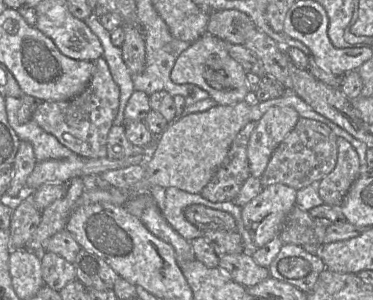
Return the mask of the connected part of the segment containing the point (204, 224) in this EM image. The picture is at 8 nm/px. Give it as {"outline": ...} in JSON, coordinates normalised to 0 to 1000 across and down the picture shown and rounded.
{"outline":[[[520,680],[496,693],[493,720],[507,743],[542,770],[633,770],[627,727],[603,703],[566,697],[536,680]]]}

